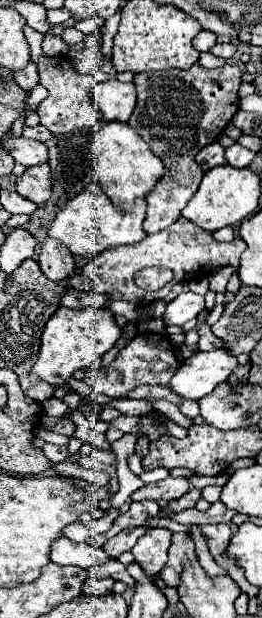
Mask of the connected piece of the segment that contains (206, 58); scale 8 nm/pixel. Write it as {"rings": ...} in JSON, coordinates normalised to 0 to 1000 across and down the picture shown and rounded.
{"rings":[[[763,86],[763,99],[756,99],[771,108],[794,108],[794,112],[817,112],[817,108],[847,108],[863,102],[863,95],[847,92],[824,92],[809,86]]]}

